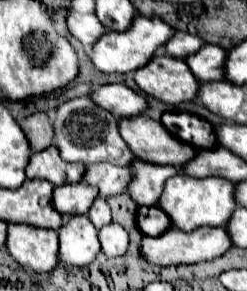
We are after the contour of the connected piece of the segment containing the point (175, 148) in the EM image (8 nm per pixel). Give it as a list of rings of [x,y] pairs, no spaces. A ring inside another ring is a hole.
[[[147,113],[119,119],[119,133],[123,135],[123,141],[133,151],[133,155],[143,161],[181,167],[187,163],[187,159],[195,157],[193,147],[181,139],[175,139],[159,121],[153,121]]]

